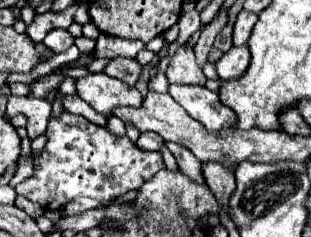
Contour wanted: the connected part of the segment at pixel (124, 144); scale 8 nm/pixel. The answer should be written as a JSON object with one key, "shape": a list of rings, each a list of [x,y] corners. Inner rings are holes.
{"shape":[[[64,111],[60,117],[48,119],[46,147],[40,157],[34,157],[34,173],[20,185],[16,193],[38,203],[44,209],[62,209],[74,197],[92,197],[100,203],[110,203],[116,197],[142,187],[162,167],[158,151],[140,151],[126,135],[114,137],[108,129],[90,123],[80,115]]]}

